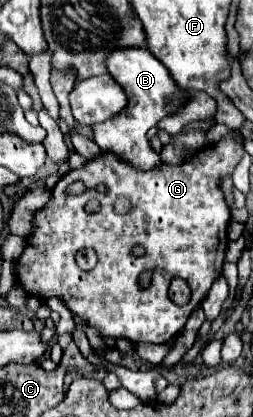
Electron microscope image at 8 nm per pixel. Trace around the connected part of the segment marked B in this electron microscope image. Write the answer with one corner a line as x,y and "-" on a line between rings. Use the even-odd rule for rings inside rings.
147,48
113,50
105,58
105,68
117,82
121,82
123,90
127,92
129,104
117,118
111,118
103,124
91,124
93,140
99,144
99,148
103,152
113,152
117,158
129,162
137,170
155,168
161,163
161,158
152,149
147,132
149,128
157,126
159,120
167,118
169,114
173,114
181,108
181,100
179,100
181,88
173,82
173,78
165,70
165,66
161,66
161,62
157,62
157,58
153,58
153,54
149,54
-
165,98
173,100
171,106
165,106

